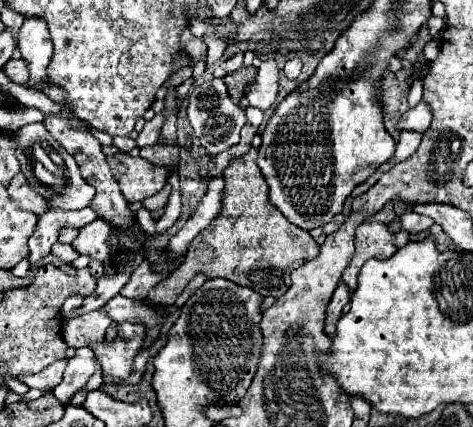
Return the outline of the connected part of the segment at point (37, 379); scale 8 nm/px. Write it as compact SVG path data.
M61 359L61 361L51 363L49 367L45 367L45 369L39 371L39 373L27 375L27 385L29 385L29 387L35 387L35 389L51 391L51 389L57 387L57 383L61 381L63 371L65 371L65 365L67 365L67 359Z

